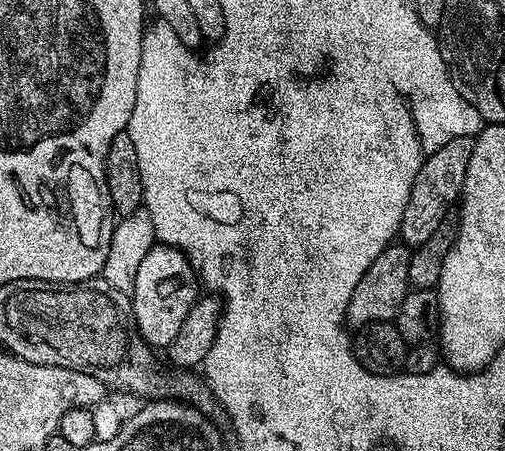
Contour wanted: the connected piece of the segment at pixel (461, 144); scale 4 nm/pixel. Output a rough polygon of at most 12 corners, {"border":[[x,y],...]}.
{"border":[[474,138],[437,148],[417,180],[398,237],[418,248],[460,201]]}

